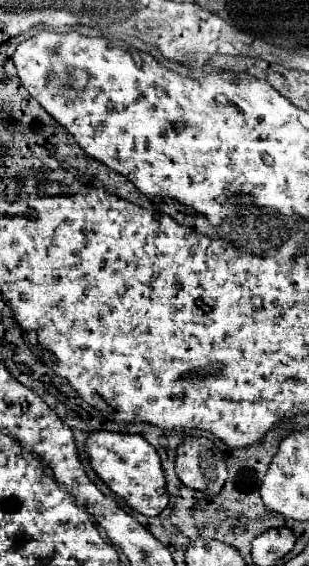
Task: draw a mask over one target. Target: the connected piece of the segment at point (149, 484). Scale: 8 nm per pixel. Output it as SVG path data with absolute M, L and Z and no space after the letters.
M99 431L87 439L87 453L91 457L91 467L95 473L113 493L123 497L131 509L145 517L155 517L167 507L169 495L165 489L159 455L141 435Z

